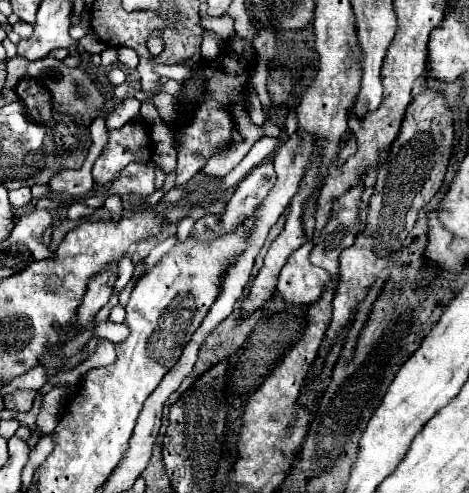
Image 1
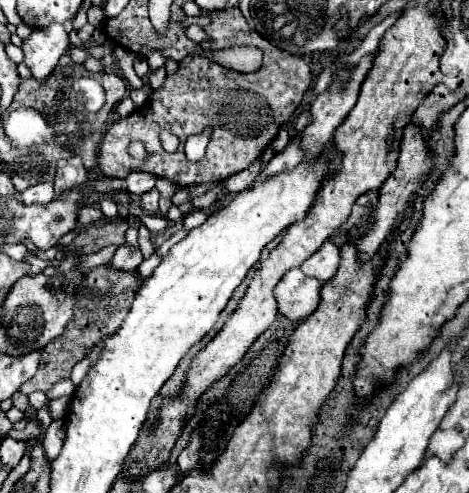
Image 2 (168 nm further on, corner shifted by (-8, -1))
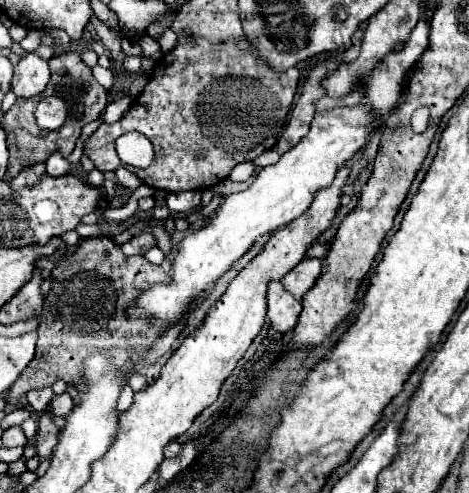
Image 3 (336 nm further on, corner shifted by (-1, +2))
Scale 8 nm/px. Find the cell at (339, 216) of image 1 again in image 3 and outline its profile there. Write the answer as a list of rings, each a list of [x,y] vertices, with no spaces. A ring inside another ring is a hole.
[[[303,259],[301,263],[297,263],[297,267],[293,267],[281,279],[281,283],[285,285],[285,289],[289,293],[293,293],[293,295],[297,295],[297,299],[301,299],[303,293],[309,291],[317,283],[319,275],[321,275],[321,259]]]

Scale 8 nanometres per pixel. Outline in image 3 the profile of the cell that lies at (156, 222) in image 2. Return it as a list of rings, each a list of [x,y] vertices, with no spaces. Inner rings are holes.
[[[153,225],[153,227],[151,227],[151,233],[153,233],[155,239],[157,239],[157,247],[159,247],[163,253],[169,253],[171,245],[169,245],[169,235],[167,235],[165,227],[163,227],[163,225]]]

